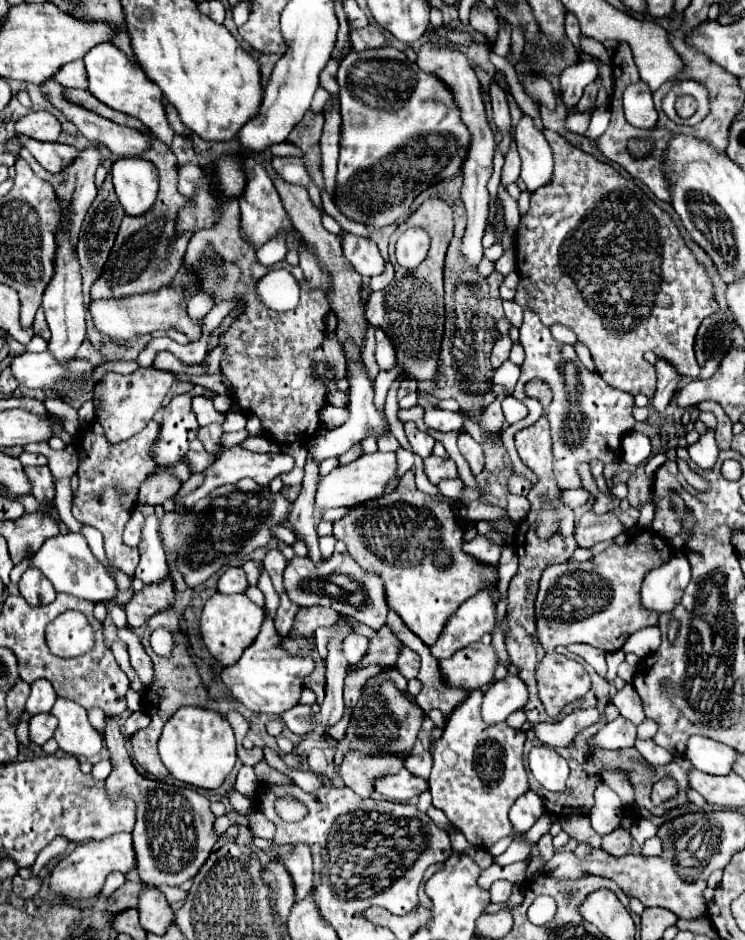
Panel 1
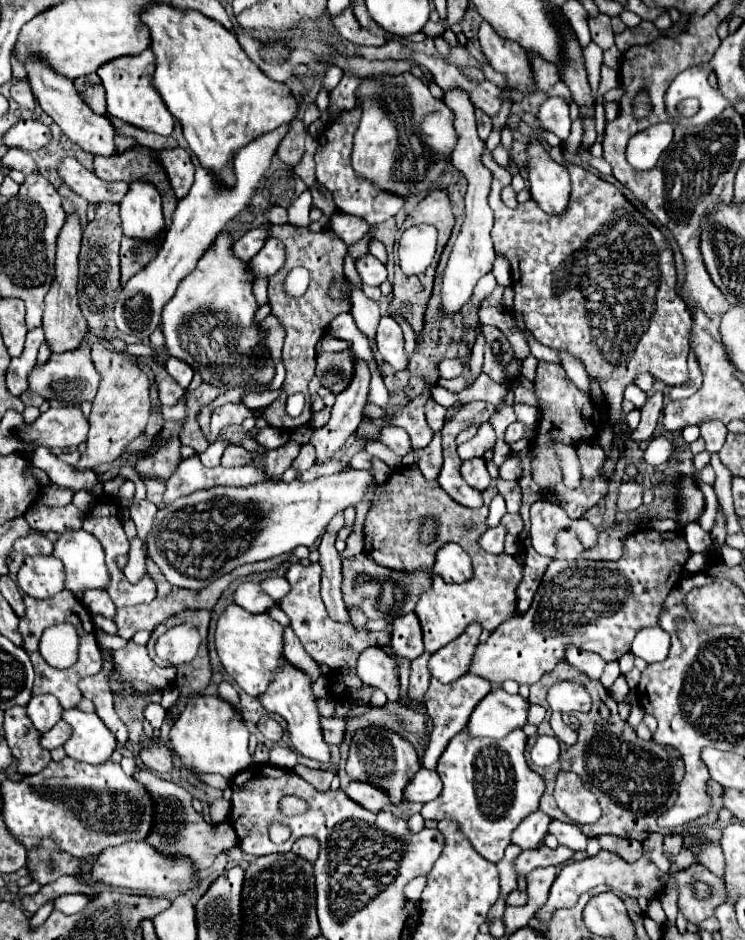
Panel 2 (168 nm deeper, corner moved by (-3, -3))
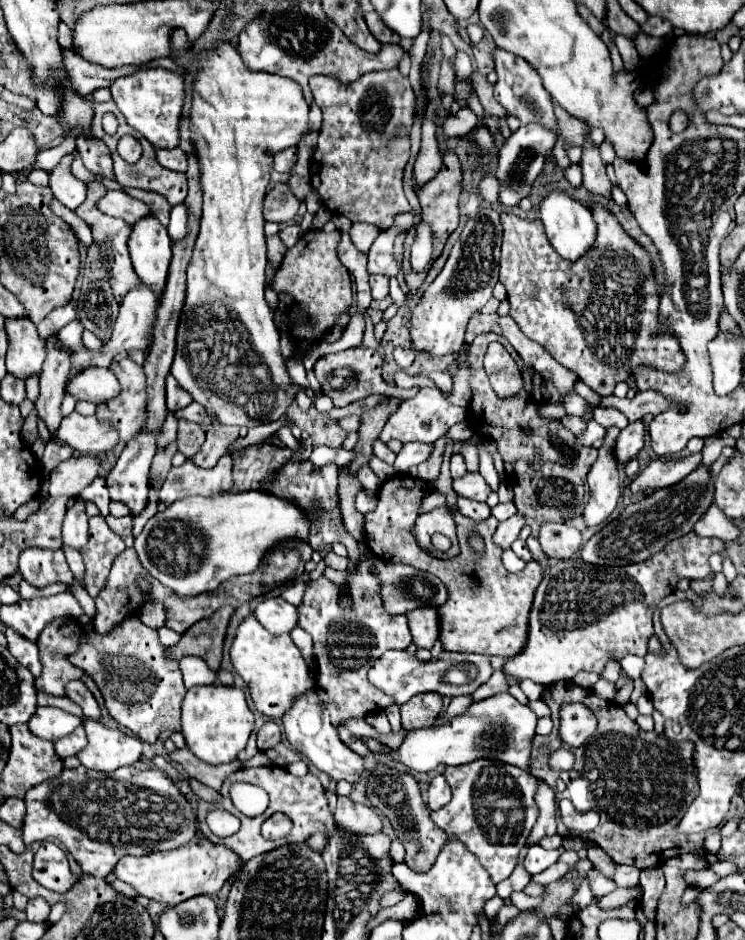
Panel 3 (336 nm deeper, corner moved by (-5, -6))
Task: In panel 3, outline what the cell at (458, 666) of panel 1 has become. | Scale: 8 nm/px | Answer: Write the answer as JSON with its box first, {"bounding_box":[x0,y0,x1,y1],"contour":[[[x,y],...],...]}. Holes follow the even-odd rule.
{"bounding_box":[503,534,723,684],"contour":[[[685,534],[683,538],[677,538],[669,542],[663,550],[653,554],[651,558],[629,564],[629,566],[619,566],[619,568],[609,568],[609,566],[595,566],[595,564],[585,564],[581,558],[577,560],[565,560],[563,564],[553,564],[545,574],[543,580],[535,592],[535,600],[529,612],[529,630],[527,630],[527,642],[519,654],[513,658],[507,658],[503,664],[503,672],[507,676],[513,676],[515,680],[533,680],[537,684],[553,684],[553,682],[565,682],[571,680],[577,672],[587,670],[601,674],[605,664],[609,660],[621,660],[627,654],[637,654],[645,656],[647,654],[647,640],[653,634],[653,610],[657,604],[677,588],[677,582],[681,578],[691,578],[691,580],[701,580],[711,574],[709,568],[709,556],[713,552],[721,552],[723,542],[717,538],[699,538],[697,534]]]}

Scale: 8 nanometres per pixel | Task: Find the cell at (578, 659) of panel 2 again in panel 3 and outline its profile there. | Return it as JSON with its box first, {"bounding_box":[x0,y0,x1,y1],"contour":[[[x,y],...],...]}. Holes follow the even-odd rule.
{"bounding_box":[573,672,599,688],"contour":[[[579,672],[579,674],[573,678],[573,682],[575,682],[575,684],[585,686],[585,688],[595,686],[595,682],[597,682],[597,680],[599,680],[599,674],[593,674],[593,672]]]}

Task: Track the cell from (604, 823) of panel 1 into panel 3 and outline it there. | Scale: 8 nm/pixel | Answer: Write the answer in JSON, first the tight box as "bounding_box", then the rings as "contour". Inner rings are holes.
{"bounding_box":[573,876,593,908],"contour":[[[585,876],[585,878],[581,880],[575,896],[573,896],[573,902],[575,902],[577,908],[583,908],[583,906],[587,906],[587,904],[591,902],[591,898],[593,898],[593,894],[591,894],[591,888],[589,888],[589,880],[587,880],[587,876]]]}

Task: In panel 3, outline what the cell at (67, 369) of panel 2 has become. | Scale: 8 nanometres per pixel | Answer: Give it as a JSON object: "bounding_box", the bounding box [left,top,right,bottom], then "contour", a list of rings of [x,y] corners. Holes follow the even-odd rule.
{"bounding_box":[65,366,119,404],"contour":[[[89,366],[89,370],[81,370],[77,372],[73,378],[69,378],[69,382],[65,384],[67,394],[71,394],[77,400],[87,400],[93,404],[101,404],[107,402],[109,398],[117,396],[119,382],[115,378],[113,372],[109,372],[107,368],[95,368]]]}

